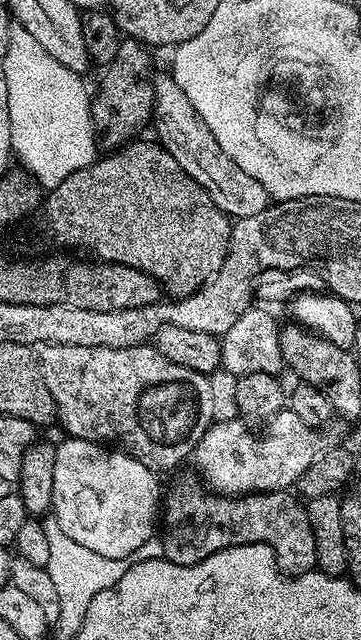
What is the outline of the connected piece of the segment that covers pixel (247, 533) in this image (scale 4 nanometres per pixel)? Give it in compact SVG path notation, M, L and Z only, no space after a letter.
M180 486L169 496L168 507L166 505L163 507L162 541L164 558L167 561L183 566L193 566L226 548L246 544L266 544L276 554L276 567L285 576L309 574L310 571L317 569L314 528L310 528L308 507L295 493L292 495L292 492L288 490L266 490L248 492L243 496L225 496L201 489L199 490L196 486Z

